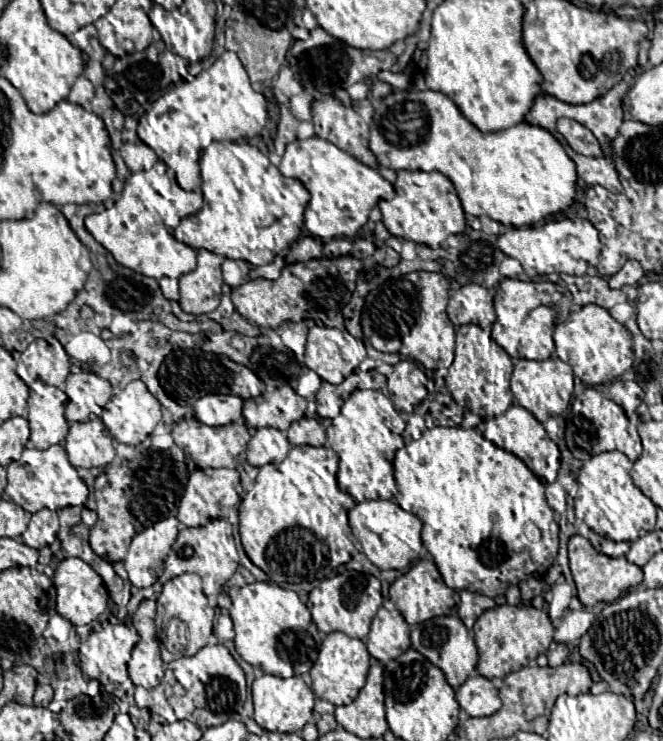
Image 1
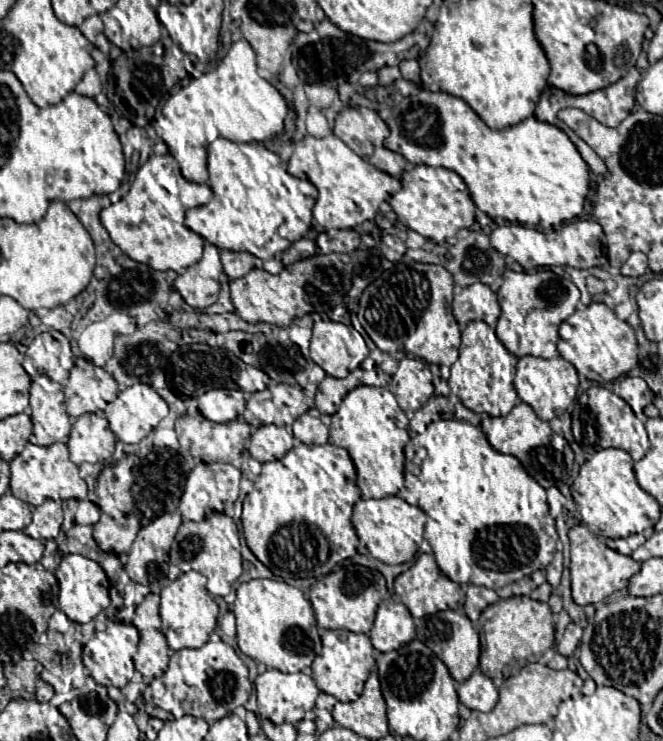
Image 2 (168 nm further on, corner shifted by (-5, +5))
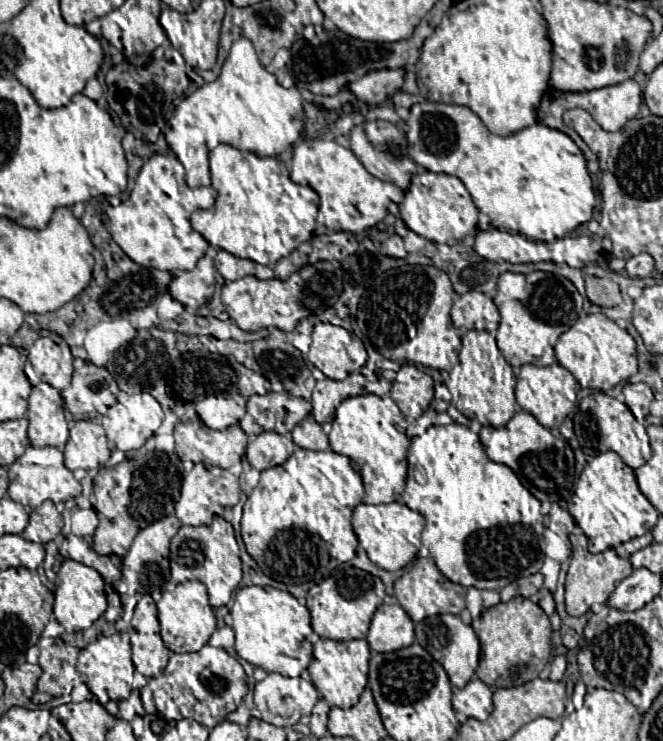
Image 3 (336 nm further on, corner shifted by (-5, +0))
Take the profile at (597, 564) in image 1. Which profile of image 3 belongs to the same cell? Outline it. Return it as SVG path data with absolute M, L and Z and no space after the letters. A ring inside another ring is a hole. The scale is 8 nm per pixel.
M572 533L572 561L566 575L566 611L572 617L584 615L594 603L606 603L610 593L616 589L616 585L632 573L632 565L628 559L622 559L616 555L614 549L606 549L604 553L590 553L586 547L584 533Z

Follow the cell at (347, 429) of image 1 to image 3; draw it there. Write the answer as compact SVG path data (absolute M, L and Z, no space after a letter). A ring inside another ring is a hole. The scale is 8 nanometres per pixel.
M356 395L344 399L338 405L336 417L332 421L332 431L328 435L330 447L332 451L358 463L366 489L364 503L380 505L400 499L406 483L406 451L410 447L406 435L407 426L399 407L389 395Z

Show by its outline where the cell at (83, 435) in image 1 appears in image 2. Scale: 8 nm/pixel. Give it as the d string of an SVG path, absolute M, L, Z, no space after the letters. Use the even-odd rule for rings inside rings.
M84 414L76 418L68 440L70 460L74 464L104 462L114 454L114 446L116 436L108 428L106 418L98 414Z

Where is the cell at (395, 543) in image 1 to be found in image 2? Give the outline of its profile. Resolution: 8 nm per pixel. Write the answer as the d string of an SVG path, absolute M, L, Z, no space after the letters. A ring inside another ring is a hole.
M396 496L380 500L358 500L354 506L356 518L352 516L352 522L356 522L356 534L376 560L384 564L404 564L416 556L420 544L424 542L426 524L426 514L420 508Z

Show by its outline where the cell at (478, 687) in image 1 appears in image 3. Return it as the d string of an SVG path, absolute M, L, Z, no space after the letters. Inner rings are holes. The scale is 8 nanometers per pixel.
M474 677L466 687L454 689L452 705L454 705L454 711L458 711L466 717L484 721L494 709L492 691L478 677Z

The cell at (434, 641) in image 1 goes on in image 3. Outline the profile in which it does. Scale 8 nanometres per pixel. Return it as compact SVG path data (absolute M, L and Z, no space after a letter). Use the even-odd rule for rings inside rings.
M450 613L434 615L434 617L426 617L424 621L416 623L416 641L426 651L430 651L430 655L438 663L442 663L442 667L446 669L452 685L464 687L472 679L472 675L478 667L480 643L474 629L470 625L464 625L458 615L450 615Z

